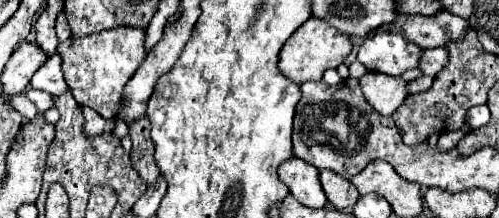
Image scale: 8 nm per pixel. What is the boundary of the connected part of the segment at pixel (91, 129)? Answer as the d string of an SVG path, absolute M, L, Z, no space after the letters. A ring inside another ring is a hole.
M81 109L81 111L83 111L83 117L85 117L85 133L89 137L111 133L113 131L113 127L115 127L113 119L103 119L93 109Z

